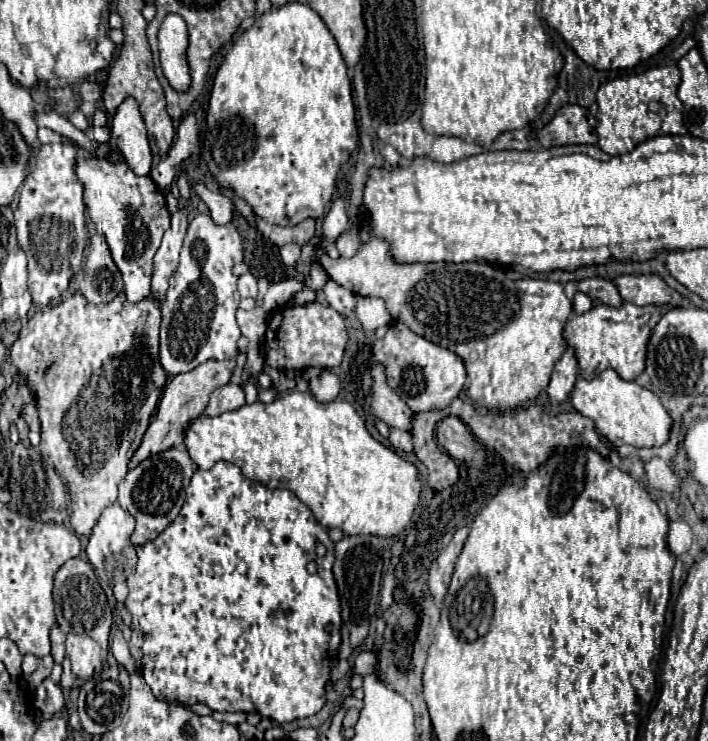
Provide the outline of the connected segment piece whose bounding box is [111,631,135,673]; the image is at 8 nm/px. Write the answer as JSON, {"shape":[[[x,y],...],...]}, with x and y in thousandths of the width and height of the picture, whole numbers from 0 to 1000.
{"shape":[[[165,852],[157,865],[157,881],[168,897],[174,897],[182,908],[191,906],[191,892],[185,887],[182,872],[171,852]]]}

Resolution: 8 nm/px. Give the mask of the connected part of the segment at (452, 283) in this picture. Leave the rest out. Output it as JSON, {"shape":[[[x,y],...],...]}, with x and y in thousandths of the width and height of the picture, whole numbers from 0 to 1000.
{"shape":[[[524,320],[507,339],[501,347],[490,350],[490,347],[479,347],[479,350],[468,350],[465,344],[456,344],[453,350],[453,358],[456,363],[462,366],[462,371],[479,382],[482,387],[499,393],[501,398],[521,398],[521,401],[535,401],[547,409],[547,417],[552,422],[552,428],[558,433],[566,433],[572,436],[583,449],[600,455],[603,460],[620,466],[620,468],[629,468],[634,471],[637,476],[643,476],[645,482],[654,484],[657,490],[657,498],[660,498],[660,511],[662,511],[662,522],[660,522],[660,533],[662,538],[668,538],[674,547],[679,549],[688,549],[688,552],[730,552],[736,547],[744,547],[750,541],[758,538],[758,533],[775,520],[775,509],[778,509],[778,501],[784,495],[784,490],[792,484],[795,474],[798,474],[798,457],[795,457],[795,444],[798,444],[798,436],[806,425],[806,406],[798,401],[795,395],[795,385],[792,382],[781,382],[781,379],[764,379],[764,377],[733,377],[733,379],[722,379],[716,377],[716,371],[710,368],[710,363],[694,358],[694,355],[558,355],[552,347],[549,347],[549,331],[547,325],[541,323],[532,323],[532,320]]]}

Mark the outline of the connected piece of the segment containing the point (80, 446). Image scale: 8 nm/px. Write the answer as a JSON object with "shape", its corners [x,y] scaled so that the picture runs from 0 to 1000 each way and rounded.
{"shape":[[[109,393],[100,401],[95,401],[92,406],[86,406],[83,412],[52,420],[30,441],[24,460],[16,466],[16,490],[35,509],[44,530],[49,533],[49,544],[52,544],[52,552],[55,552],[55,571],[58,571],[55,609],[58,609],[61,617],[69,617],[75,622],[83,644],[95,649],[95,657],[97,657],[97,665],[100,665],[100,711],[109,722],[126,722],[129,714],[134,711],[143,690],[165,676],[165,652],[171,652],[177,646],[179,625],[182,625],[185,614],[191,611],[191,606],[196,603],[202,584],[210,576],[210,565],[213,565],[213,560],[222,549],[225,536],[227,536],[227,525],[236,517],[236,503],[225,493],[225,436],[227,436],[227,417],[225,417],[225,409],[219,409],[219,404],[213,404],[213,401],[208,401],[196,409],[182,409],[179,401],[174,395],[168,395],[157,409],[131,412],[131,409],[123,409],[123,404]]]}

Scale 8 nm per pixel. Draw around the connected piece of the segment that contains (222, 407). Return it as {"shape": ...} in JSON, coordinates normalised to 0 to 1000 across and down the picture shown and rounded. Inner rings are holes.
{"shape":[[[321,517],[315,522],[309,522],[309,528],[304,528],[304,533],[298,533],[295,538],[295,547],[290,552],[290,560],[292,563],[306,563],[312,557],[321,557],[321,555],[332,555],[338,549],[346,547],[346,530],[343,530],[343,522],[340,520],[329,520],[329,517]]]}

